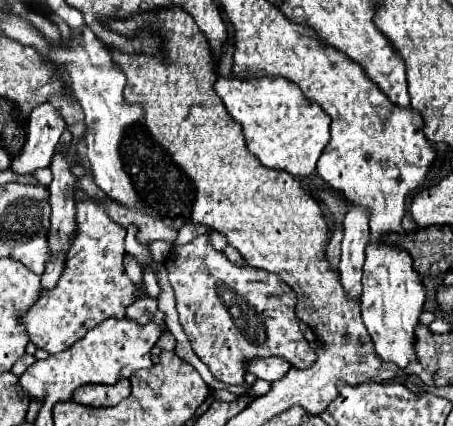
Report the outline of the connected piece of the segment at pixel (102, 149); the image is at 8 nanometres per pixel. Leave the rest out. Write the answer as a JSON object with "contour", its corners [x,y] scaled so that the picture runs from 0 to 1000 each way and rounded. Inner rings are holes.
{"contour":[[[183,61],[174,70],[174,80],[161,80],[157,89],[161,89],[157,113],[143,117],[135,108],[113,122],[113,136],[126,155],[139,150],[148,160],[157,192],[161,192],[161,221],[188,263],[188,319],[183,324],[196,347],[196,380],[201,380],[210,432],[232,455],[241,455],[245,469],[258,469],[258,474],[280,479],[285,488],[298,488],[307,465],[289,437],[289,418],[276,408],[272,385],[263,380],[258,347],[263,347],[263,324],[267,324],[276,296],[285,296],[302,277],[311,277],[316,258],[307,244],[302,249],[276,244],[276,235],[272,235],[276,178],[258,155],[249,155],[245,127],[223,103],[223,94],[201,75],[201,66]]]}

